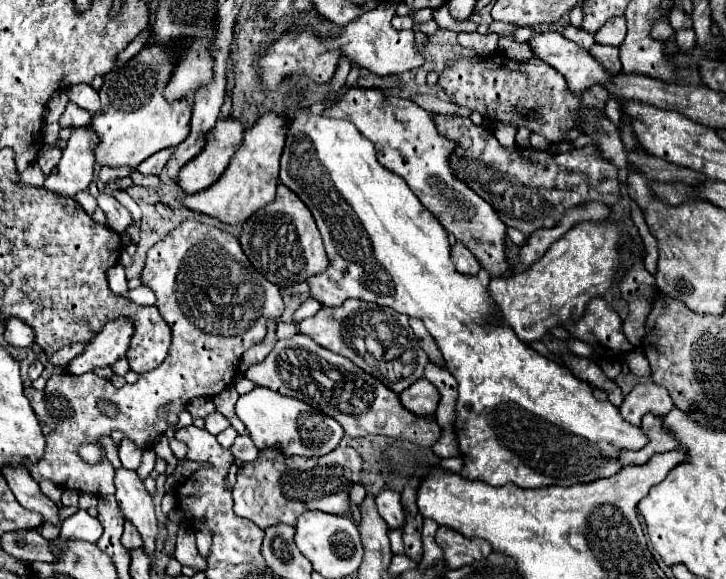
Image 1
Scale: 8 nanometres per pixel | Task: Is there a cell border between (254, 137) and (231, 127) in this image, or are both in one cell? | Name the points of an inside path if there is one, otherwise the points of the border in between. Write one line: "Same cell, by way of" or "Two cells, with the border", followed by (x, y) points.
Two cells, with the border (189, 195), (206, 190), (221, 178), (227, 166), (229, 166), (233, 154), (241, 146), (246, 127)

